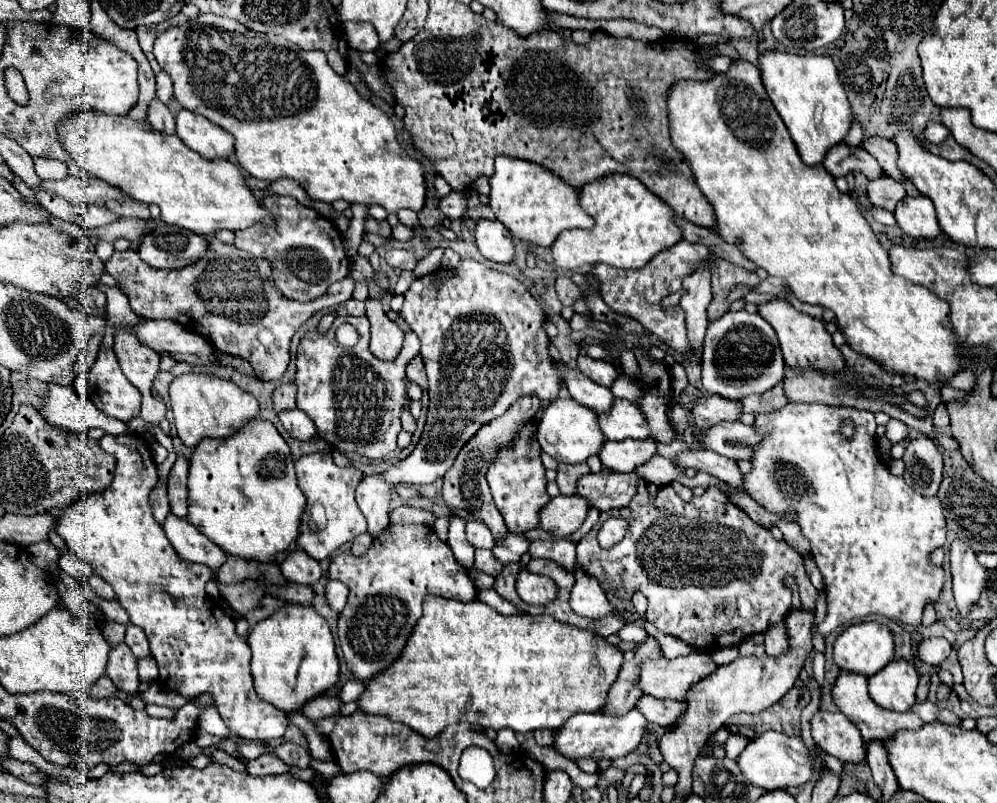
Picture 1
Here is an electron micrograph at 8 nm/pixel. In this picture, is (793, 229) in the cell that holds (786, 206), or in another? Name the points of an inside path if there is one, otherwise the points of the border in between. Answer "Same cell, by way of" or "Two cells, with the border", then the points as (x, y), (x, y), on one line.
Same cell, by way of (795, 228)

